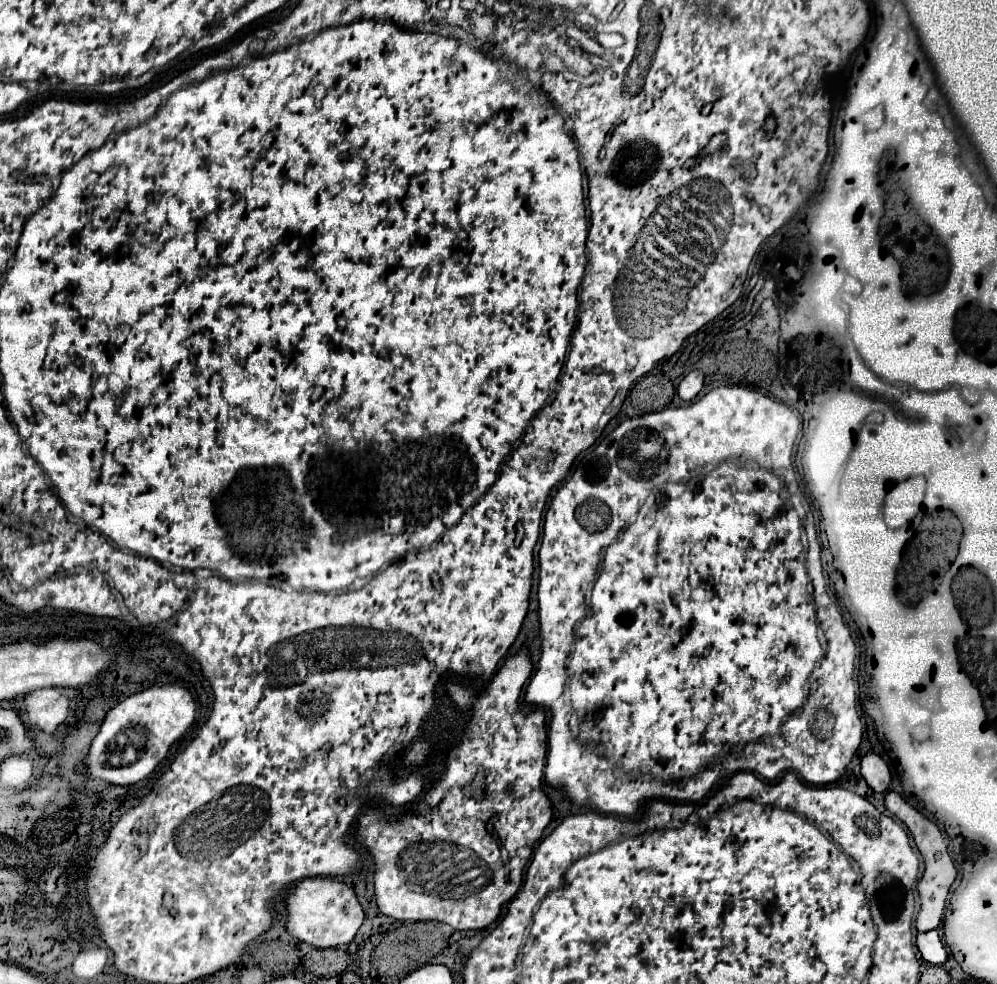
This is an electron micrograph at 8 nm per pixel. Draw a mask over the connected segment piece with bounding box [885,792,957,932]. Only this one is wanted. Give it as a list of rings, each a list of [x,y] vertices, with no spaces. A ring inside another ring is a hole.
[[[889,792],[885,796],[885,808],[895,814],[913,834],[913,840],[923,856],[923,862],[925,862],[925,872],[917,884],[917,892],[919,892],[919,902],[921,902],[921,910],[919,910],[919,916],[917,916],[917,930],[919,932],[927,932],[927,930],[935,930],[939,924],[941,924],[941,918],[943,918],[943,910],[945,910],[945,900],[947,900],[947,894],[949,894],[949,888],[951,884],[955,882],[955,876],[957,876],[957,870],[953,866],[953,860],[951,856],[947,854],[947,842],[945,838],[941,836],[939,828],[929,820],[925,818],[919,810],[915,810],[913,806],[909,806],[897,792]]]

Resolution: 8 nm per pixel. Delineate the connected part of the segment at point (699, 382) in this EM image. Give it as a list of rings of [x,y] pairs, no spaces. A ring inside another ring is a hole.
[[[693,370],[681,380],[681,384],[677,386],[677,394],[681,400],[693,400],[701,388],[703,388],[703,372]]]

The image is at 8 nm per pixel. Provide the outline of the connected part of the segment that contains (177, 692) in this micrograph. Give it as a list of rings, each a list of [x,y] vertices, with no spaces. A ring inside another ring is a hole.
[[[151,686],[133,694],[107,712],[99,734],[89,746],[89,754],[85,758],[87,772],[109,784],[135,784],[155,770],[155,766],[167,756],[171,744],[187,732],[193,720],[195,700],[185,686]]]

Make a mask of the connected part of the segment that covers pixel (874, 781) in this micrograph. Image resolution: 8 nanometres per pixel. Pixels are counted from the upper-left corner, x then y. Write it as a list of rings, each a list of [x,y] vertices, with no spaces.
[[[867,754],[861,760],[861,776],[873,792],[887,792],[891,786],[891,772],[879,754]]]

